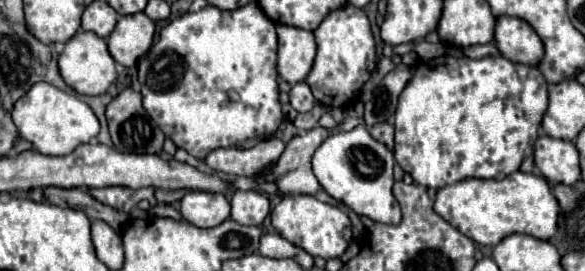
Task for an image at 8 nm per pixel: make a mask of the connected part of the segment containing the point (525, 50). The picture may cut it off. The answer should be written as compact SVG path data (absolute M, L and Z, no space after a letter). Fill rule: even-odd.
M499 16L495 24L495 46L497 50L517 64L537 66L543 56L541 40L521 18Z

